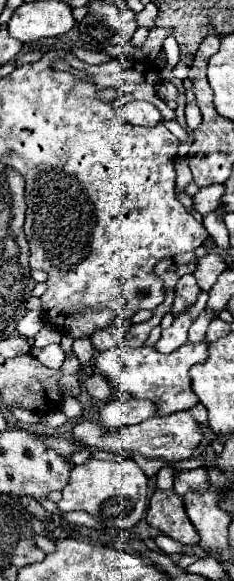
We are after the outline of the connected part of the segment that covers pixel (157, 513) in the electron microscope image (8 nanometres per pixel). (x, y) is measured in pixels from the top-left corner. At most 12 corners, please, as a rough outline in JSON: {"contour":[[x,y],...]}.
{"contour":[[156,490],[146,520],[152,528],[194,546],[198,532],[174,490]]}

